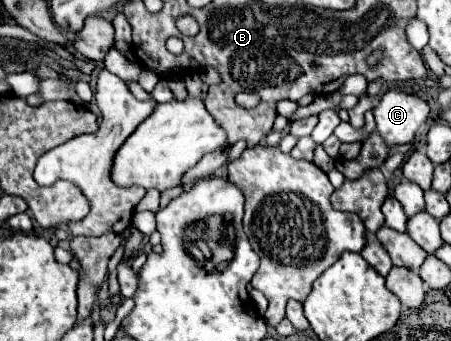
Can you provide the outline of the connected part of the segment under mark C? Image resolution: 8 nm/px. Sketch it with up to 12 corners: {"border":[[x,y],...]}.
{"border":[[389,90],[373,108],[387,146],[407,144],[429,116],[419,96]]}

